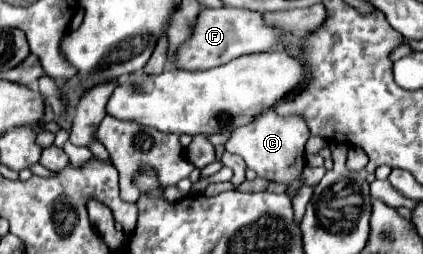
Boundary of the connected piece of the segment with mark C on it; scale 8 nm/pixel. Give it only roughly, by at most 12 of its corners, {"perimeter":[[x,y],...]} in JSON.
{"perimeter":[[270,108],[236,128],[226,150],[260,178],[302,184],[302,116]]}

